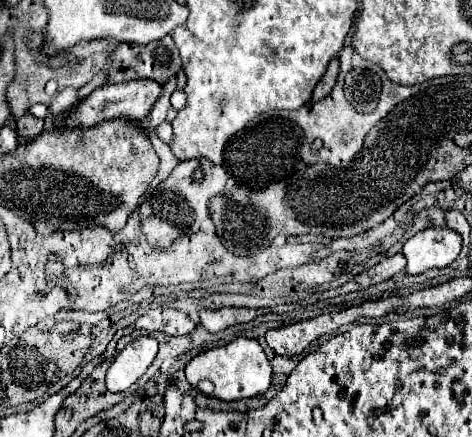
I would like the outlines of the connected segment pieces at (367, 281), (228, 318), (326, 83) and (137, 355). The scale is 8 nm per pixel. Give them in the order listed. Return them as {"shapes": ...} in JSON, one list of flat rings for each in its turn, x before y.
{"shapes":[[[395,254,391,258,385,258,383,262,379,262,377,266,369,268,367,272,355,276,355,282,361,286,361,288,369,288,369,286,375,286,375,284,381,284,389,278,393,278,397,272,405,270,405,256,403,254]],[[223,308,223,310,201,310,201,326,205,330,209,330,211,334,215,332,221,332,229,326,235,326,235,324,245,324,245,322,251,322,255,316,259,316,269,312,269,310,233,310,233,308]],[[335,56,331,62,329,62,329,68,327,68,327,72,325,72,325,76,321,78,321,82,317,84,317,88,315,88,315,92,313,92,313,102,317,102,317,100,321,100,321,98,325,98,331,90,333,90,333,86,335,86,335,82,337,82,337,76,339,76,339,58]],[[139,336,131,344,127,344,121,354,113,360,107,372,107,390,109,392,125,392,133,386,145,370,151,366,159,352,159,342,151,336]]]}

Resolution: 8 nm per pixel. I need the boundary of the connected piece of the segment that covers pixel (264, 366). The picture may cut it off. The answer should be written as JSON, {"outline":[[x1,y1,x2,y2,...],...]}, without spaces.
{"outline":[[237,338,227,346,197,354,187,364,185,374,187,374,189,384,195,390,199,386,199,382,211,380,215,386,213,398,219,398,225,402,233,402,233,400,241,400,241,398,253,398,257,394,263,394,271,386,271,364,269,364,261,344,253,338,251,340,249,338]]}

